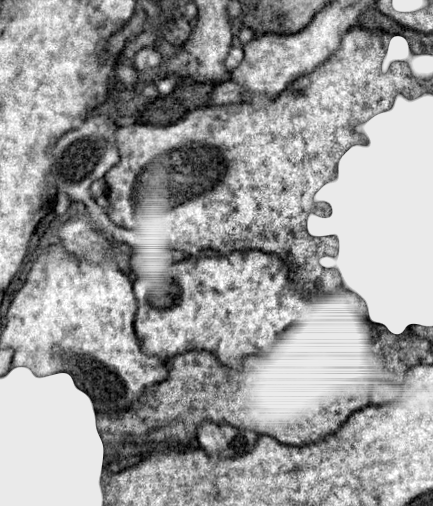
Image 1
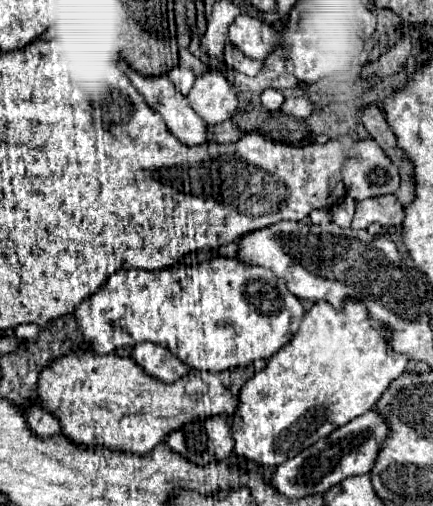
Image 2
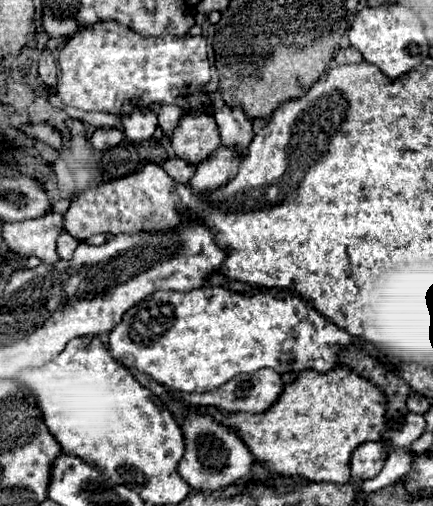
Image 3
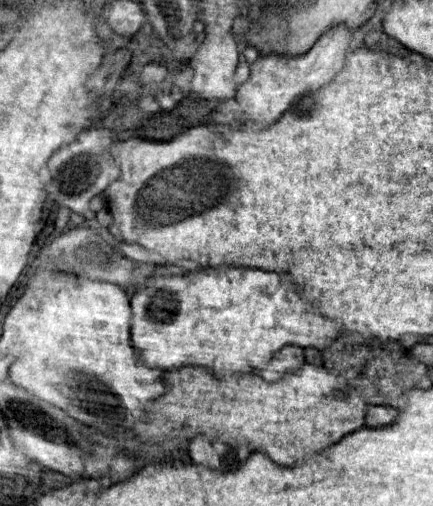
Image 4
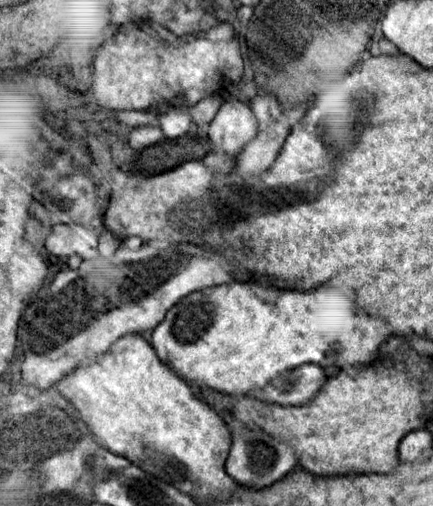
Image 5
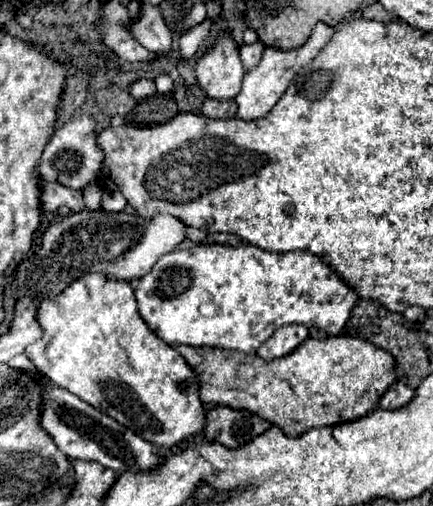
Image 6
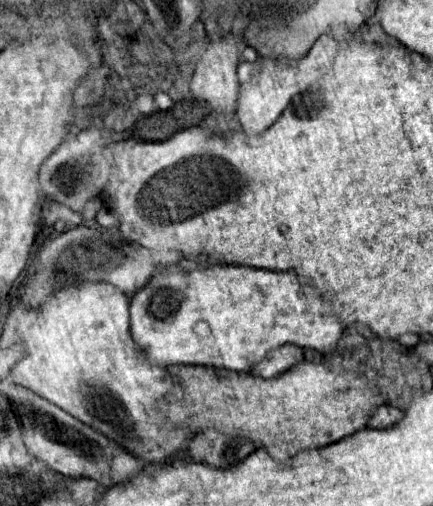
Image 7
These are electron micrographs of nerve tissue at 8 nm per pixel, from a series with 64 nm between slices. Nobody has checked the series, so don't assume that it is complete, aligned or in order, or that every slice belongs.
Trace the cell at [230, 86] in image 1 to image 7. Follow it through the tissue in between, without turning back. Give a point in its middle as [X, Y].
[214, 123]

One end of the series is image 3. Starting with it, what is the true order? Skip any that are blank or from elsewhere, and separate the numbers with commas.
3, 5, 2, 6, 7, 4, 1

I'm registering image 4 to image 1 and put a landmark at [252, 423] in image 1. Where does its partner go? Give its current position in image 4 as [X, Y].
[245, 442]

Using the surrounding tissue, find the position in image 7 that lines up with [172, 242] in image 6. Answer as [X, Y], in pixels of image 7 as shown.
[167, 259]

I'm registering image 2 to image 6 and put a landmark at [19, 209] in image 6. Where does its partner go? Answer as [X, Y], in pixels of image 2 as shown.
[418, 224]

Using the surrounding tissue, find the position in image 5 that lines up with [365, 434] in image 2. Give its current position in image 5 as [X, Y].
[92, 463]

